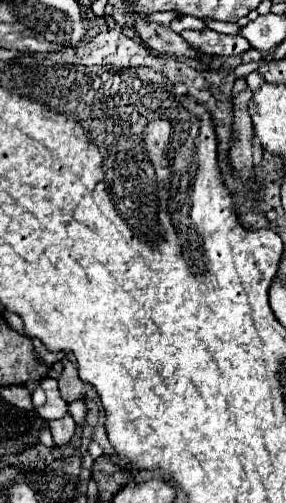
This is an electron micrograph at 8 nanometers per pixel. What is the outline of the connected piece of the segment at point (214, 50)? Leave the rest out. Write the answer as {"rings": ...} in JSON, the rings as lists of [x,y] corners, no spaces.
{"rings":[[[185,30],[181,32],[181,36],[207,56],[237,56],[251,48],[241,34],[229,36],[229,34],[219,34],[215,30],[203,30],[203,32]]]}

